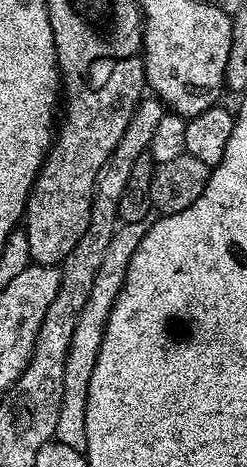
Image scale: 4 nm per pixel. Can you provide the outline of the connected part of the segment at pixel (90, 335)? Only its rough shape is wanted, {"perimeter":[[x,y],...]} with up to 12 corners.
{"perimeter":[[124,222],[105,248],[69,344],[54,437],[86,451],[85,404],[122,275],[145,236]]}

